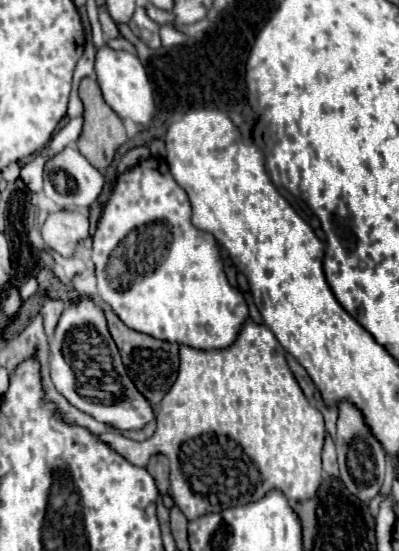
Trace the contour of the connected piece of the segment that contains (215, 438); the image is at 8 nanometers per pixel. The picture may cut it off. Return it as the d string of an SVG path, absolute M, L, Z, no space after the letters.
M252 320L246 322L236 342L226 350L204 352L180 346L180 372L174 386L160 402L156 422L158 428L154 436L144 442L132 442L116 432L102 434L98 440L108 444L130 464L142 468L148 464L152 454L166 454L170 460L172 496L188 520L262 500L262 496L272 490L284 492L288 500L308 500L316 496L316 488L320 488L320 454L326 436L324 418L302 394L286 364L280 342L266 326L258 326Z

